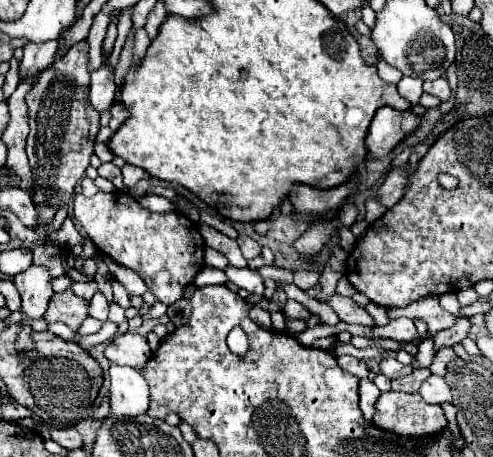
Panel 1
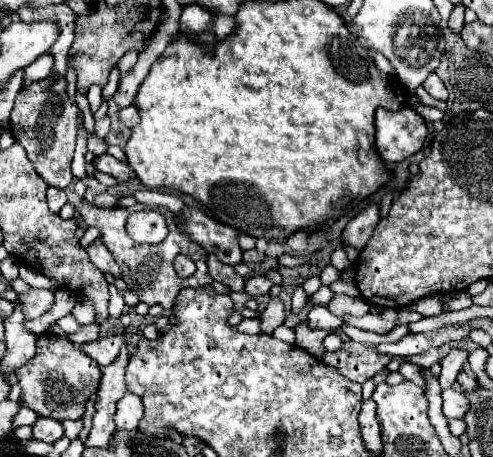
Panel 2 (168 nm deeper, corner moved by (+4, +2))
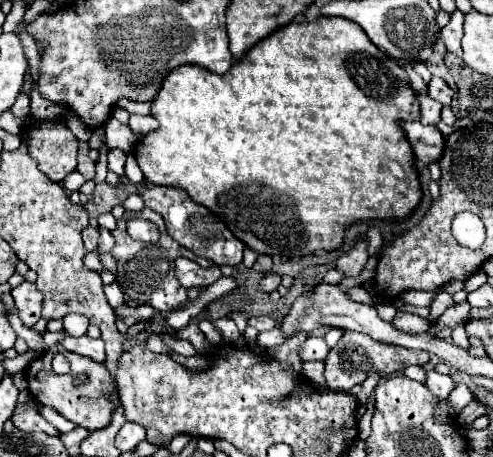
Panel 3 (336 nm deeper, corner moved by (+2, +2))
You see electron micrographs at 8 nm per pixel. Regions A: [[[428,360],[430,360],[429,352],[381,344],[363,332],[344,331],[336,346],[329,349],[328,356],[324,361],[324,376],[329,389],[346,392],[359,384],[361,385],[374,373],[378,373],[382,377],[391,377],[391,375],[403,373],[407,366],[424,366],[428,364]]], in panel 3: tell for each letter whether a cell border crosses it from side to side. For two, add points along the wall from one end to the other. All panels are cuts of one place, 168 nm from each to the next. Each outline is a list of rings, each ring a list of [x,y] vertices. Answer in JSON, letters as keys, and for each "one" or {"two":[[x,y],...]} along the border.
{"A":"one"}

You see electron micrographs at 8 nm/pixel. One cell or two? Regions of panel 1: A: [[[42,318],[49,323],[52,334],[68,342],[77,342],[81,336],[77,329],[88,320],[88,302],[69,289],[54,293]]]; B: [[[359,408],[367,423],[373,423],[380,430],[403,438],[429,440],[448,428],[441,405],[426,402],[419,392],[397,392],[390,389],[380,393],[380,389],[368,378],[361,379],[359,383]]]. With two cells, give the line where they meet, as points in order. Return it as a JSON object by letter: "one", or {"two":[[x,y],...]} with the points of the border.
{"A":{"two":[[49,323],[57,321],[76,330]]},"B":{"two":[[381,393],[374,404],[373,422]]}}

